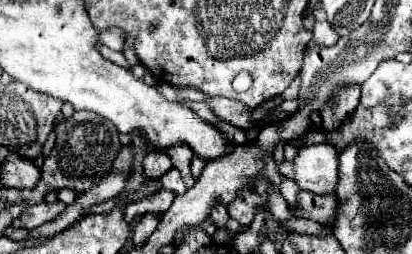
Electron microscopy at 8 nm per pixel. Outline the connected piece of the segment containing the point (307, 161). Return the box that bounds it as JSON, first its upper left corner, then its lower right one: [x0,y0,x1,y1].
[294,145,338,193]

